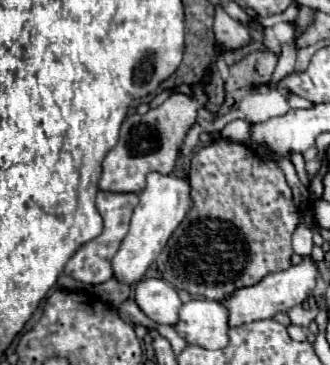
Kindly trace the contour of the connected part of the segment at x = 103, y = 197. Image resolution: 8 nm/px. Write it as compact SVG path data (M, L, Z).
M98 191L98 197L96 197L96 209L100 211L102 219L104 219L104 231L102 235L98 235L96 239L88 241L86 245L82 245L72 257L70 261L66 263L64 267L64 273L80 283L88 283L88 285L98 285L98 283L104 283L108 279L112 279L112 267L110 267L110 261L112 257L116 255L122 239L126 237L128 233L128 225L130 225L130 217L132 217L132 211L134 207L138 205L138 195L134 193L106 193L106 191Z

